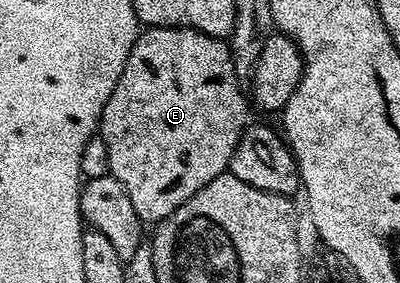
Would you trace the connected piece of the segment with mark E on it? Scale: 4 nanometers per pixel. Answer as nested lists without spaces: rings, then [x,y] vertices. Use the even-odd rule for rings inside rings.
[[[153,27],[150,31],[142,30],[138,34],[135,45],[125,62],[123,73],[111,93],[107,97],[107,105],[101,110],[101,122],[99,124],[99,138],[107,145],[107,157],[109,158],[109,174],[114,175],[127,189],[127,197],[131,197],[131,205],[135,205],[137,214],[142,220],[160,221],[167,218],[183,201],[187,201],[203,185],[207,185],[215,177],[226,174],[228,165],[237,155],[237,146],[241,143],[241,137],[245,133],[249,119],[249,107],[245,104],[245,95],[241,92],[242,80],[237,74],[237,65],[233,58],[233,52],[229,50],[228,42],[224,38],[216,39],[213,35],[204,35],[201,31],[192,31],[189,27]]]

